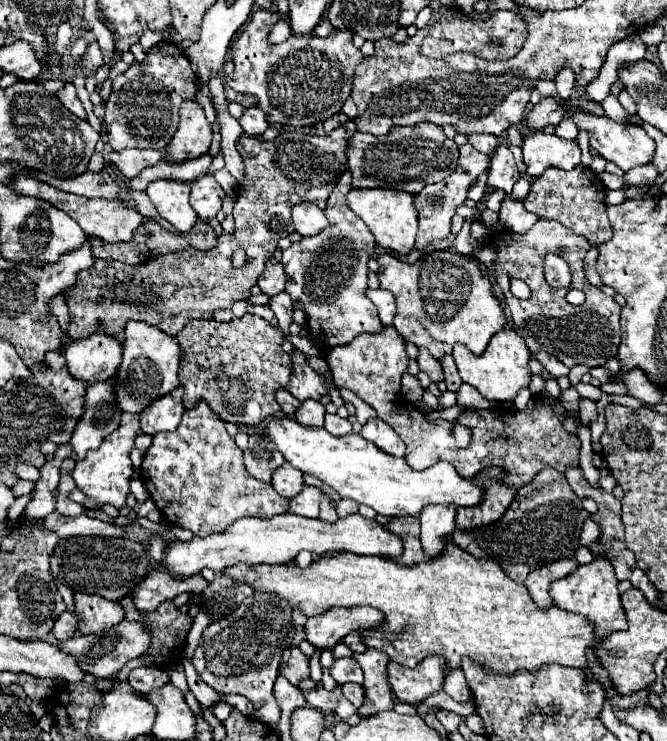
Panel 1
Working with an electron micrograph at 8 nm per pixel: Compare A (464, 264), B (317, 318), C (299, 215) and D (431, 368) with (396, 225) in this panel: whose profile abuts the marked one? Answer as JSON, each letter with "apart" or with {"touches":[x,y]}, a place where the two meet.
{"A":{"touches":[388,251]},"B":{"touches":[361,219]},"C":"apart","D":"apart"}

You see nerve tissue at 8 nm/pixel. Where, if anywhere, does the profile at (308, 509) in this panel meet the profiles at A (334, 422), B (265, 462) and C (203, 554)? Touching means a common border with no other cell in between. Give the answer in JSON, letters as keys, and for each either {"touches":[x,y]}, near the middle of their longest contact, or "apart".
{"A":"apart","B":"apart","C":{"touches":[302,515]}}

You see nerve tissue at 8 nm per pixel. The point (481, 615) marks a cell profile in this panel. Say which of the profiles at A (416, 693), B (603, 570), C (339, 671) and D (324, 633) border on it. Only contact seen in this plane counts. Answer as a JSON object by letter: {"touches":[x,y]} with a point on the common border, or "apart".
{"A":{"touches":[422,660]},"B":{"touches":[580,614]},"C":"apart","D":{"touches":[357,606]}}

